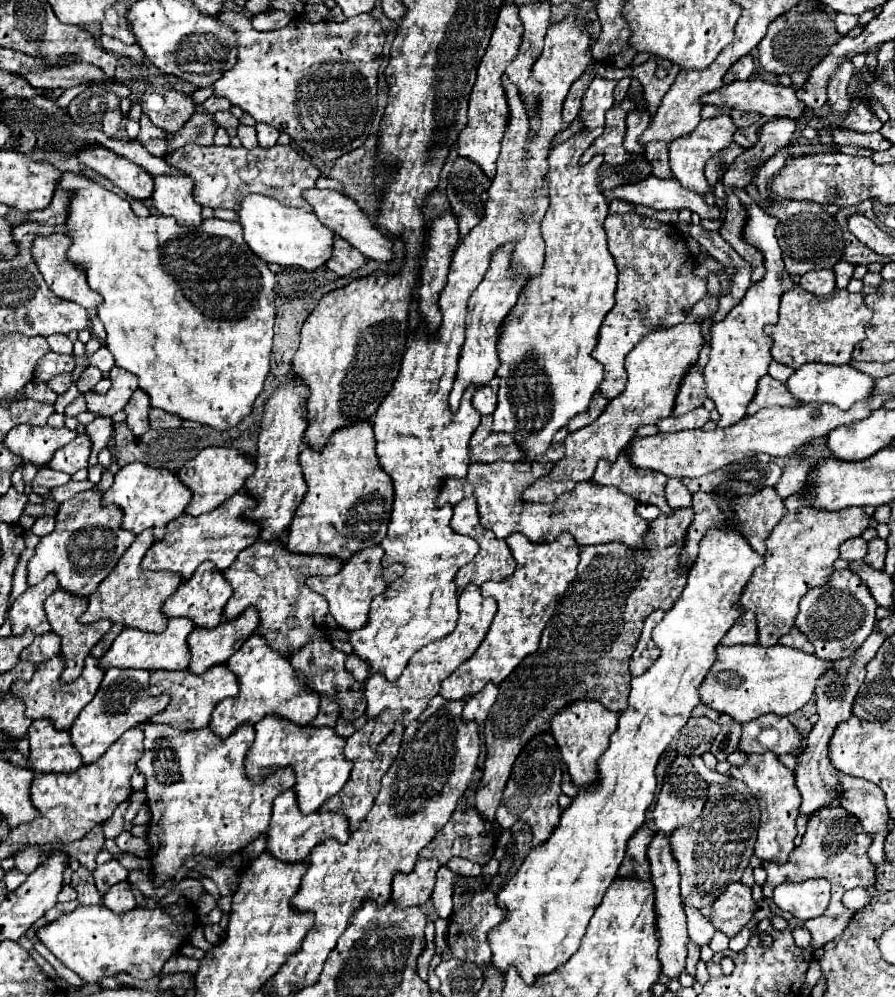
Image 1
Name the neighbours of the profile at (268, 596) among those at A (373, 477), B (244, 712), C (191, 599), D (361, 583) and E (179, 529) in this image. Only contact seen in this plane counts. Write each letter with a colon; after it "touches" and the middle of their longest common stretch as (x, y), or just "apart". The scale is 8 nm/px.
A: touches (311, 556)
B: touches (270, 647)
C: touches (231, 594)
D: touches (317, 591)
E: touches (238, 553)

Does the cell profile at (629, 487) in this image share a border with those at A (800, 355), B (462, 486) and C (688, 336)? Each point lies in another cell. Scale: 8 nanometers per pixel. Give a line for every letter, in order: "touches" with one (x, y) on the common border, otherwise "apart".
A: apart
B: touches (615, 488)
C: touches (607, 461)

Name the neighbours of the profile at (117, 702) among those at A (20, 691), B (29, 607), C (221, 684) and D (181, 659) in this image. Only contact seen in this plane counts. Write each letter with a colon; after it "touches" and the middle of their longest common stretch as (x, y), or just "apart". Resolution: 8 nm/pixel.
A: touches (88, 703)
B: apart
C: touches (155, 696)
D: touches (128, 668)

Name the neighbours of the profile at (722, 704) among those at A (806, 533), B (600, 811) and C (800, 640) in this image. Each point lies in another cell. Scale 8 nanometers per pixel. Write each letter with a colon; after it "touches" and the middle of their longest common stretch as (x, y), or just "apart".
A: touches (766, 645)
B: touches (707, 672)
C: touches (795, 647)

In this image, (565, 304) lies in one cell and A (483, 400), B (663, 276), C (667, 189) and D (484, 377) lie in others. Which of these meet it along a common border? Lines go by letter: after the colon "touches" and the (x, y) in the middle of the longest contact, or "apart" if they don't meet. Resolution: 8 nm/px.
A: touches (496, 403)
B: touches (614, 301)
C: touches (605, 196)
D: touches (501, 324)

